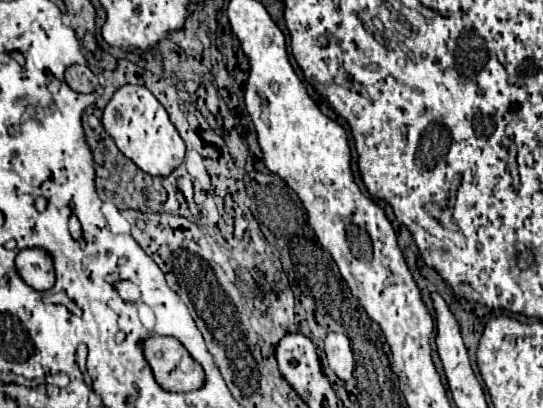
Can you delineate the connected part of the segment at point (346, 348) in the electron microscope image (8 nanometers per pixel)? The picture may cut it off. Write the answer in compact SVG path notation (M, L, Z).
M329 333L325 337L325 353L329 359L329 367L337 373L341 381L347 381L355 369L349 337L343 333Z

